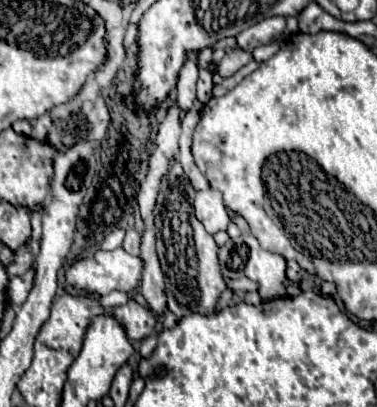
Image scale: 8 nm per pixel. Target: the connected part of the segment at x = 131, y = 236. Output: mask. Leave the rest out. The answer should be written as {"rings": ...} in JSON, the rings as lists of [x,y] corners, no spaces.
{"rings":[[[134,229],[126,231],[126,237],[124,237],[124,243],[122,243],[122,249],[128,251],[130,255],[138,255],[140,253],[140,233],[136,233]]]}

